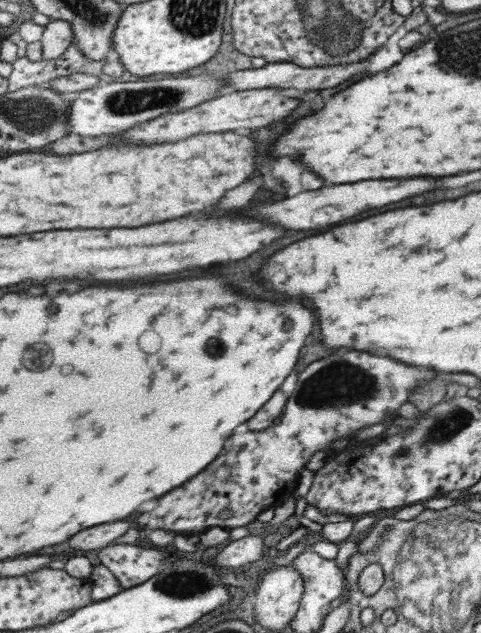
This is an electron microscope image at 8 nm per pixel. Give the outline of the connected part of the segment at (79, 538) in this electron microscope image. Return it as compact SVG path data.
M119 521L119 523L105 523L87 531L81 531L81 535L75 535L71 539L71 545L79 551L102 550L115 543L121 535L125 535L131 529L129 521Z

